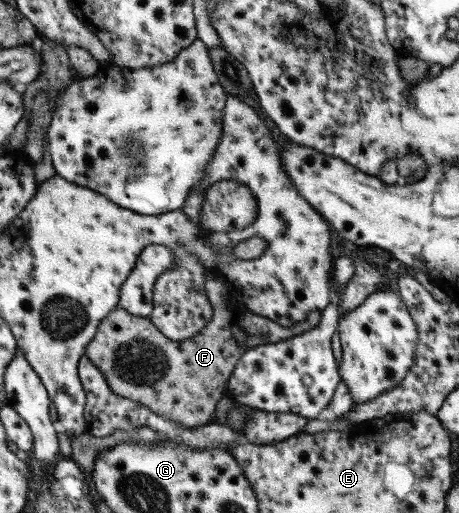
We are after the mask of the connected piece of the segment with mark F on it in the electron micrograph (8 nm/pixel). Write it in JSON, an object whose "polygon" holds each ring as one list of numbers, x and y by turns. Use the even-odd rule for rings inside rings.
{"polygon":[[209,271,204,272,204,291,212,305,212,316,202,330,184,341,169,340,147,317,140,318,140,316,134,316,117,307,100,320,94,336,84,350,85,358,102,374,108,389,112,390,116,396,128,398,132,400,132,403,136,402,140,406,144,406,144,409,162,419,182,424,184,428,198,428,198,426,205,426,208,423,224,425,225,412,227,412,230,402,223,398,222,391,225,390,225,385,239,357,246,350,265,344,266,339,269,339,266,340,266,343,276,343,296,336,298,333,308,332,308,329,316,328,317,321,320,320,320,311,310,311,304,316,302,322,282,328,276,322,264,318,263,315,253,314,245,309,237,312,228,302,224,284,220,284,220,280,216,280,216,277,212,276]]}

